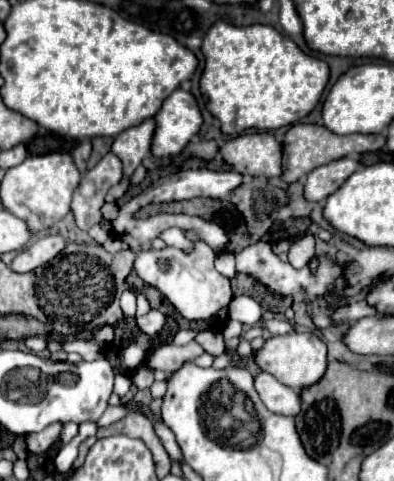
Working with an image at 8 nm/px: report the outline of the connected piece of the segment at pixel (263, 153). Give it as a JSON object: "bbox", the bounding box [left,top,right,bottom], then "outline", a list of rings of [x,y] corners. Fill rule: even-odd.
{"bbox":[219,133,281,175],"outline":[[[271,133],[239,135],[221,145],[219,153],[241,175],[281,175],[281,147]]]}

